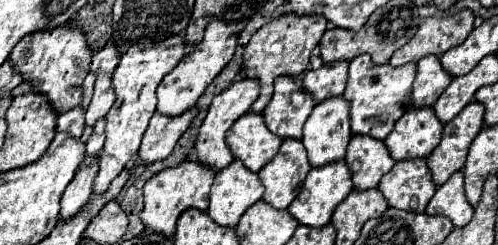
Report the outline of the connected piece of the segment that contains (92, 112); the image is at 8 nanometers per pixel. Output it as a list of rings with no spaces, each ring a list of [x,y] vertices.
[[[100,74],[94,84],[94,94],[90,100],[90,106],[86,110],[86,126],[94,126],[104,114],[108,112],[108,106],[112,106],[112,86],[110,86],[110,74]]]

